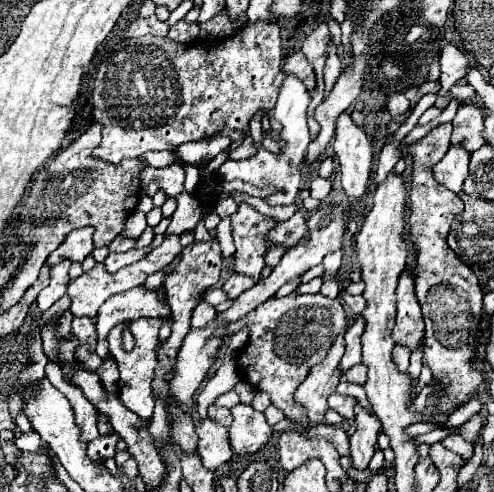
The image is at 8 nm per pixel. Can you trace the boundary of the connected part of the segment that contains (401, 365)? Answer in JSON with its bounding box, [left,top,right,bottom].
[392,347,410,373]

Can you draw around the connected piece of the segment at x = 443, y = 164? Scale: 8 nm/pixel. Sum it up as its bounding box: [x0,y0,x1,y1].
[434,145,470,193]

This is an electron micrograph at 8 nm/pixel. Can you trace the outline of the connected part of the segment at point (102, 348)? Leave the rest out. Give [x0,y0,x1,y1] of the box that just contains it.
[96,285,174,358]

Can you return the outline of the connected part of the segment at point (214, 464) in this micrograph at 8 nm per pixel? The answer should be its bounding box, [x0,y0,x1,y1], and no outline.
[196,419,232,471]

